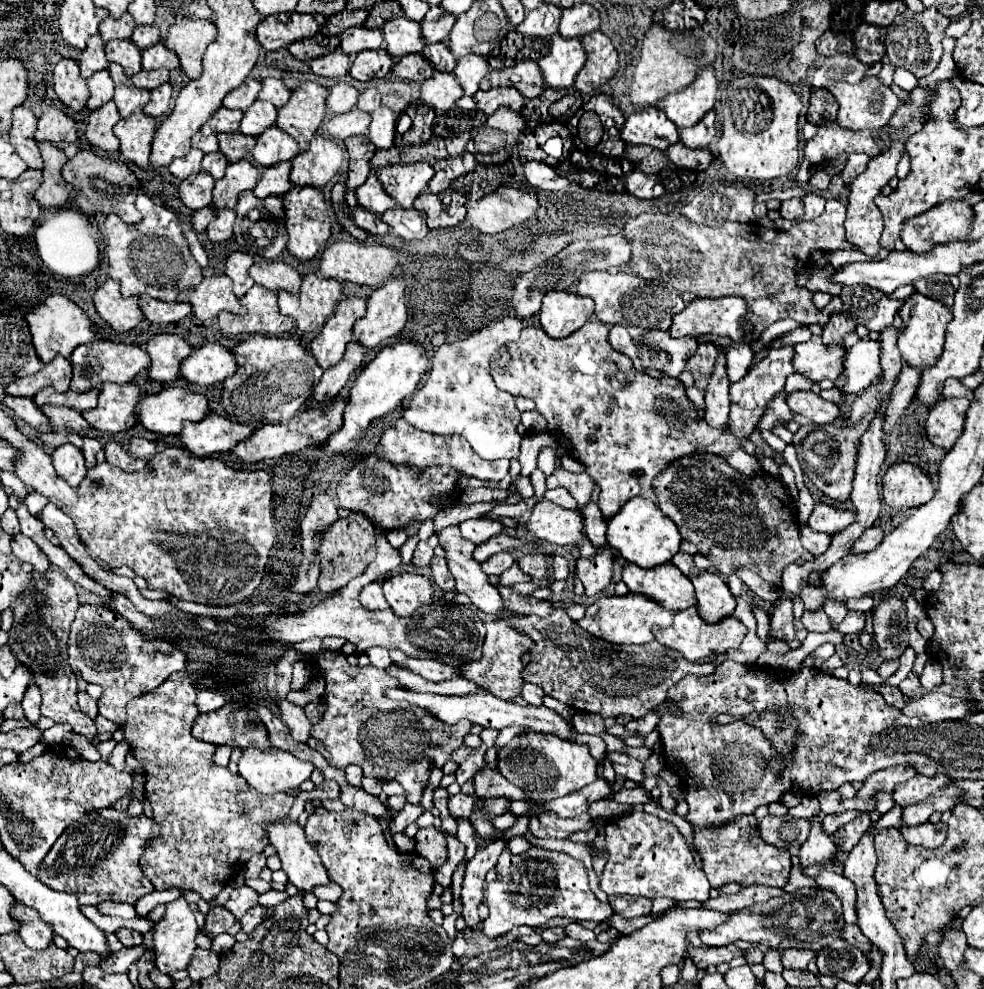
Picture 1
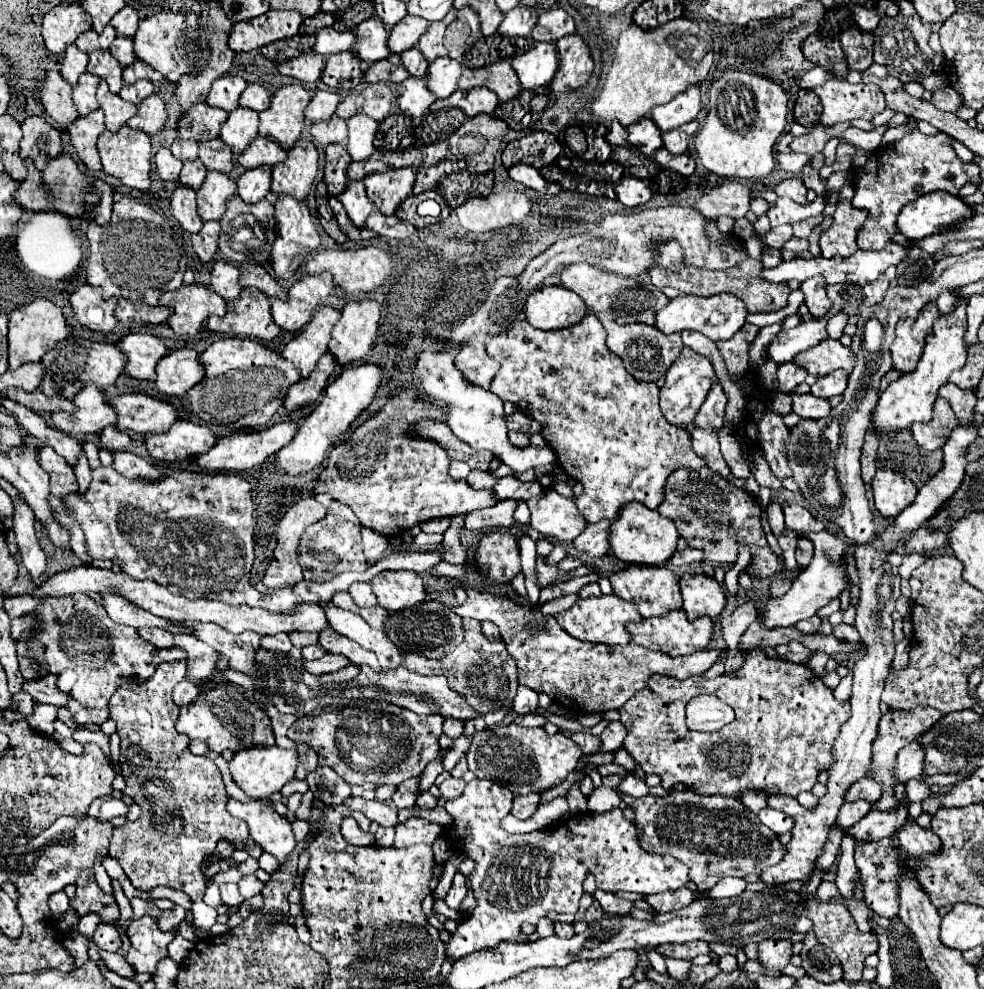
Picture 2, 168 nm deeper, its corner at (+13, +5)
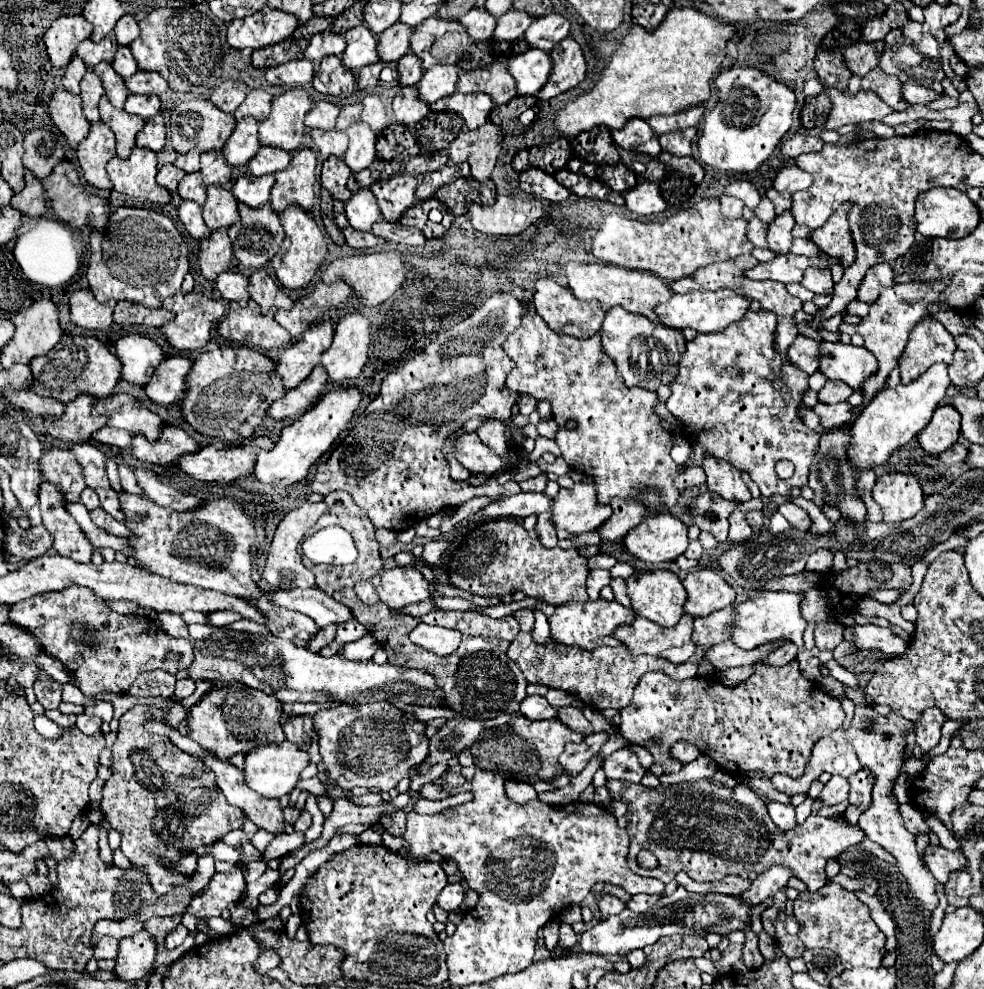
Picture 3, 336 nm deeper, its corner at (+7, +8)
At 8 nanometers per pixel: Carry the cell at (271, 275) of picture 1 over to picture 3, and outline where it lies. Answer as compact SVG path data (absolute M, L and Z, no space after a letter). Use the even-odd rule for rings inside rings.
M264 268L256 270L250 276L248 292L250 292L250 298L256 300L258 306L264 312L268 312L272 308L286 308L286 310L290 310L292 304L294 304L294 300L282 292L282 286Z

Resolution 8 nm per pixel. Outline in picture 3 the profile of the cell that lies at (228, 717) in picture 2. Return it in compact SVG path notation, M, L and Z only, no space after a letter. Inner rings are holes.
M242 682L226 684L220 688L210 690L190 708L188 720L188 736L198 742L202 748L214 752L218 758L230 758L236 752L250 752L252 748L270 744L270 742L284 742L284 732L278 722L282 712L282 704L276 696L270 696L262 690L248 688Z

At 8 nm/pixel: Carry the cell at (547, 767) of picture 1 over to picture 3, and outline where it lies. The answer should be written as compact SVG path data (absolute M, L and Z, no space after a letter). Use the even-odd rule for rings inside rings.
M512 716L506 724L486 728L480 732L480 736L474 740L470 752L474 756L474 766L480 770L496 772L504 776L504 780L516 780L516 782L550 782L556 776L564 774L564 768L558 762L558 756L564 752L564 746L568 742L582 742L582 736L574 730L570 730L566 724L562 724L558 718L552 720L540 720L532 722L524 716Z

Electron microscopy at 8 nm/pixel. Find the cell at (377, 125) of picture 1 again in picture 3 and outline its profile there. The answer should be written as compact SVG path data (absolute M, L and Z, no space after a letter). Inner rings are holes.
M358 120L346 130L346 134L350 138L350 144L344 154L344 162L352 172L368 168L368 164L376 160L376 132L366 122Z

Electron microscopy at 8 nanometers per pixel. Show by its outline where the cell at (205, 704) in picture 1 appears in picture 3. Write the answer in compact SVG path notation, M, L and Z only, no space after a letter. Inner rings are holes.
M188 676L188 678L182 678L182 680L176 682L176 692L174 694L176 694L178 700L184 700L184 698L192 696L194 690L196 690L196 682L192 682L190 676Z

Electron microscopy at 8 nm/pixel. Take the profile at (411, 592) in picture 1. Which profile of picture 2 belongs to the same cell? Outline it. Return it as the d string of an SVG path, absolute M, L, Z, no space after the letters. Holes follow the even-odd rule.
M382 571L372 579L372 587L378 605L390 613L422 603L426 597L424 581L416 571Z

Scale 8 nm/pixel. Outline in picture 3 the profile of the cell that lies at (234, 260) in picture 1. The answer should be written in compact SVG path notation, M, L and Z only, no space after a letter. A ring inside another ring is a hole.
M222 272L218 278L216 278L216 288L220 290L222 298L224 300L230 300L230 302L238 302L238 304L246 304L248 302L248 292L246 292L246 286L248 286L248 276L244 274L238 274L238 272Z

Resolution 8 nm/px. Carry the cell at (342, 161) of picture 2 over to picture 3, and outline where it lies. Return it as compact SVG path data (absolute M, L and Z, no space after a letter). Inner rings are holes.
M330 156L328 160L324 160L324 166L322 166L322 186L324 186L336 200L346 202L348 196L352 196L352 192L350 192L348 186L346 186L350 174L352 174L352 170L344 164L342 158Z

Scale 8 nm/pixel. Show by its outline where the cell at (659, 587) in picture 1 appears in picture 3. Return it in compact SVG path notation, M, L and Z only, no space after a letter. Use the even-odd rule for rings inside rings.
M670 570L636 572L626 578L626 586L628 586L628 598L638 616L652 620L660 626L676 626L680 622L680 616L684 614L682 606L686 600L686 592L684 592L680 578L674 572L670 572Z

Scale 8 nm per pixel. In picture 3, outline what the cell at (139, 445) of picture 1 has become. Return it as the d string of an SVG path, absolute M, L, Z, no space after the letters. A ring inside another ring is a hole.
M104 426L100 428L94 438L102 444L110 444L110 446L118 446L118 448L128 448L130 442L132 442L132 434L124 432L124 430L118 430L118 428L110 428L110 426Z

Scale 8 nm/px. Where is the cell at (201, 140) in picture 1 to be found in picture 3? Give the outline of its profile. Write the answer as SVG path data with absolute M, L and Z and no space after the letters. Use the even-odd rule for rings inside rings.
M192 150L192 152L186 152L186 154L178 154L176 162L174 162L178 168L182 168L184 172L196 172L200 170L200 152Z

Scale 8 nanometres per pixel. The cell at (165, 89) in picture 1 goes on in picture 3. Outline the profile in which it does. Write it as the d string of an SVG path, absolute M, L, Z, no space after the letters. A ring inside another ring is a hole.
M160 110L156 116L146 120L144 128L136 136L136 144L140 148L150 148L154 152L160 152L166 142L166 124L164 124L164 110Z

